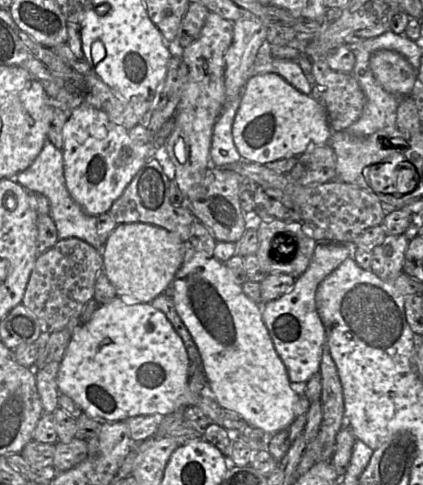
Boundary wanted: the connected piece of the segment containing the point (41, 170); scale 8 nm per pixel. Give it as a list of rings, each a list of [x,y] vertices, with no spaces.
[[[48,139],[45,141],[41,152],[33,163],[24,171],[16,175],[16,182],[28,190],[30,193],[40,193],[45,195],[50,203],[49,215],[54,220],[59,239],[70,237],[79,238],[92,245],[99,251],[103,248],[103,243],[97,233],[97,216],[88,214],[71,197],[64,178],[63,151],[56,148]]]

